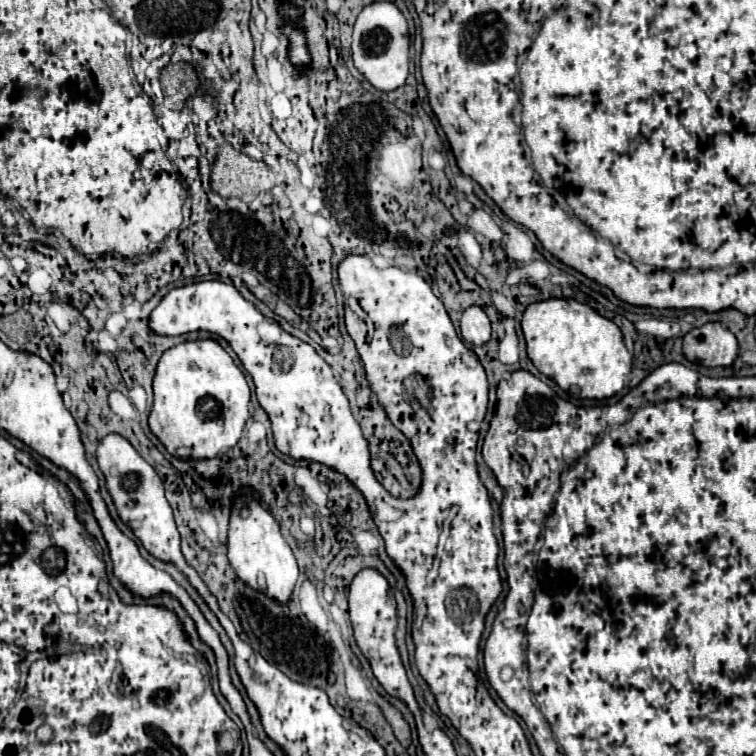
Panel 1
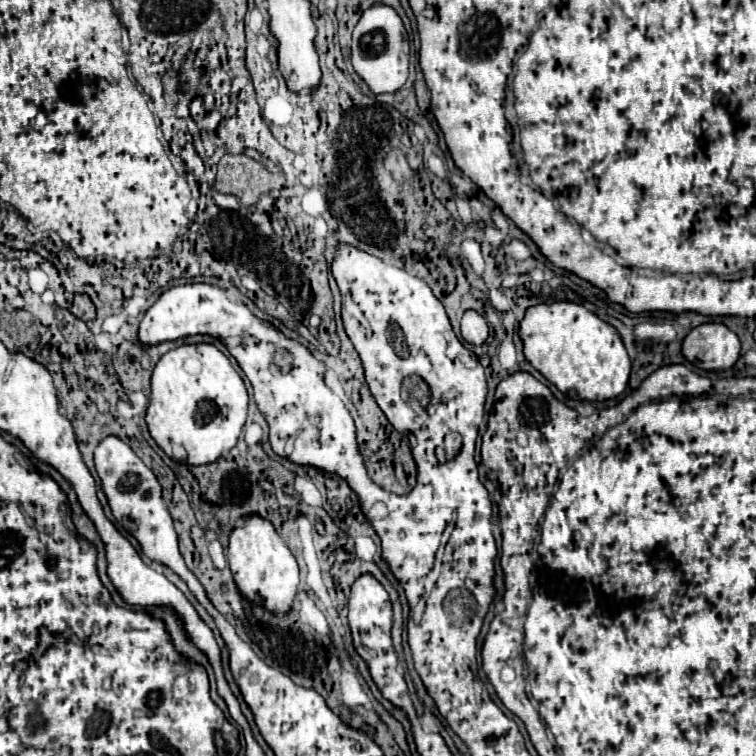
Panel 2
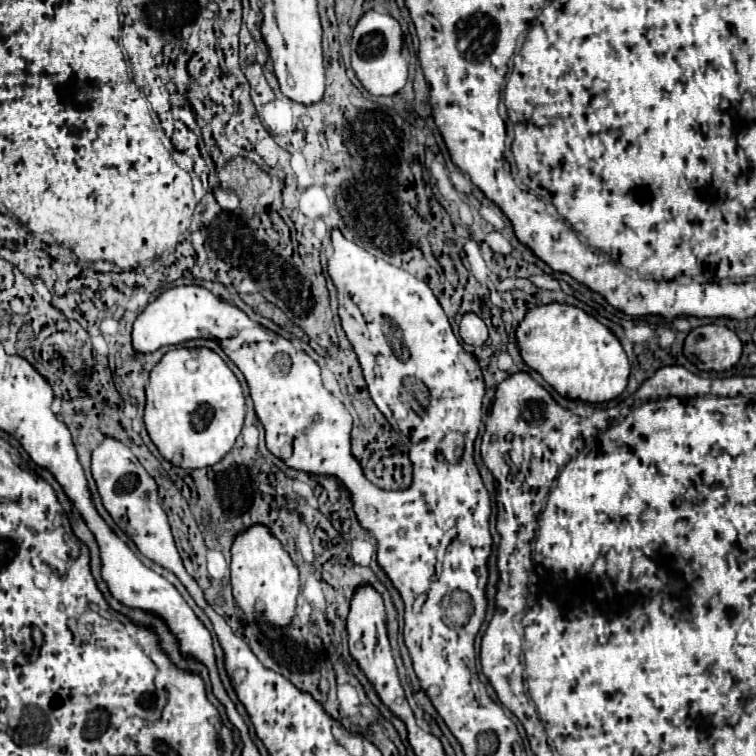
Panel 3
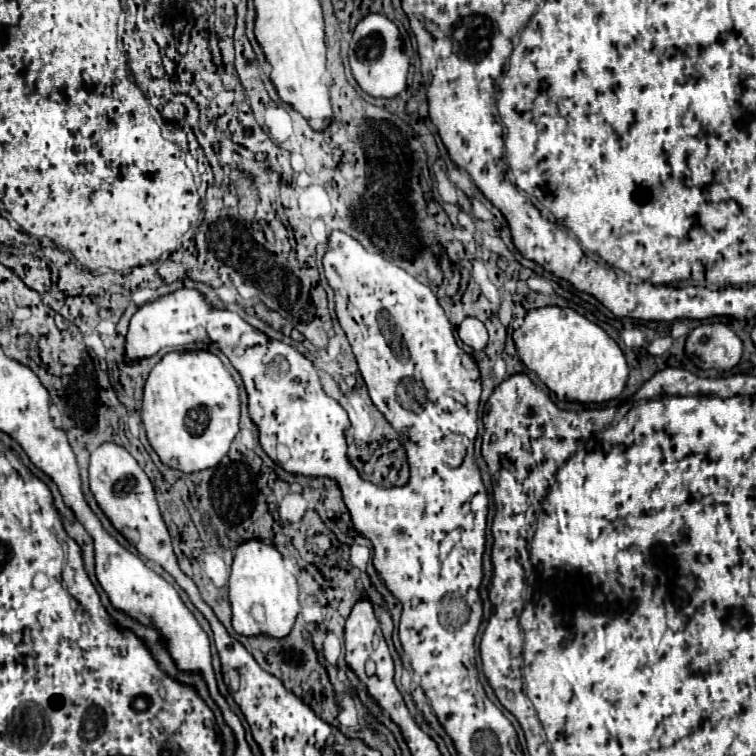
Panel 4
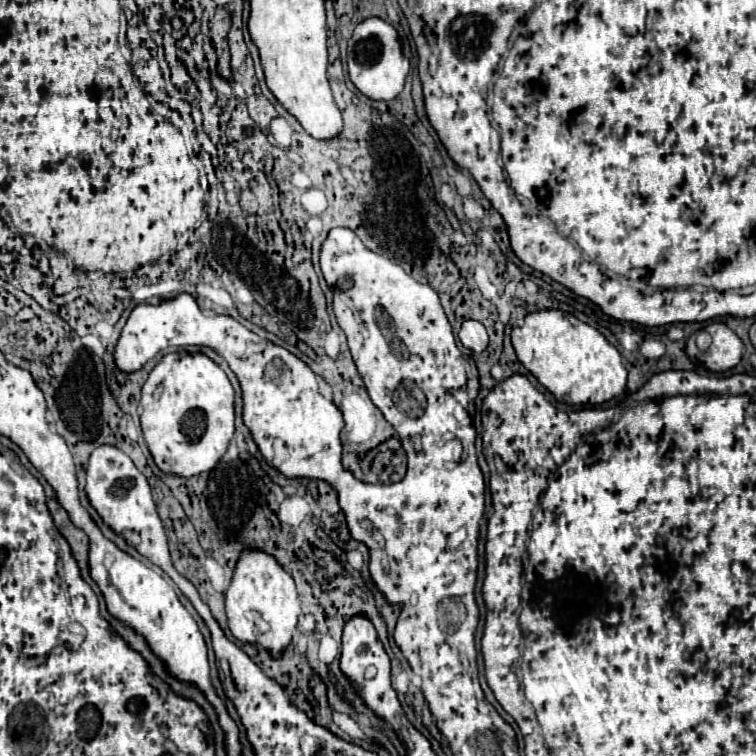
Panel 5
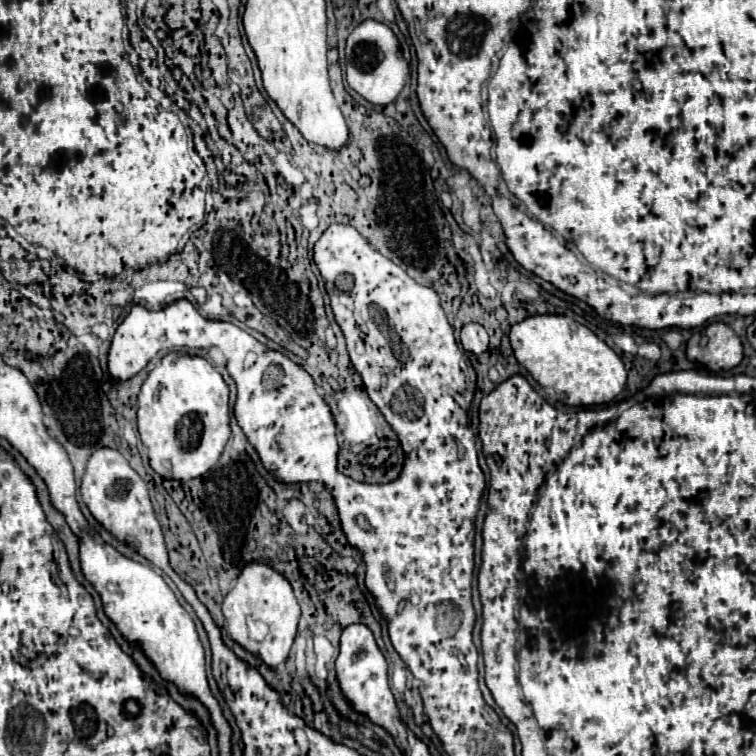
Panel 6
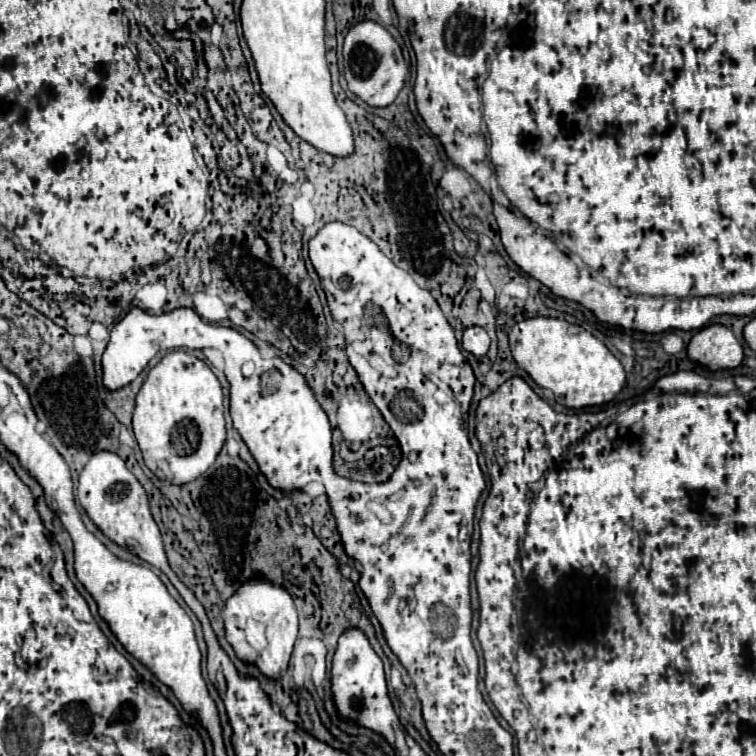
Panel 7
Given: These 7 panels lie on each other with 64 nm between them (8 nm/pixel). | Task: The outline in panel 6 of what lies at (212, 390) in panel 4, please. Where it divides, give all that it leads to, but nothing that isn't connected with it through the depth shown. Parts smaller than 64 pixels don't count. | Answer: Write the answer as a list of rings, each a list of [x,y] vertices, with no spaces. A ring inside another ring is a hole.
[[[170,352],[148,374],[138,394],[138,430],[148,448],[150,466],[172,480],[192,480],[208,472],[230,438],[230,388],[202,356]]]

